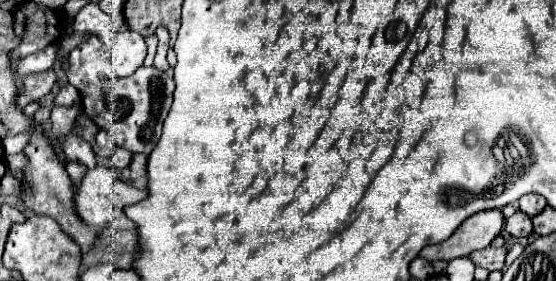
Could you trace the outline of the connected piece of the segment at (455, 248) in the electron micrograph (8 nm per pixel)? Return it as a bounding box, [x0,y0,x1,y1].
[420,209,504,261]

